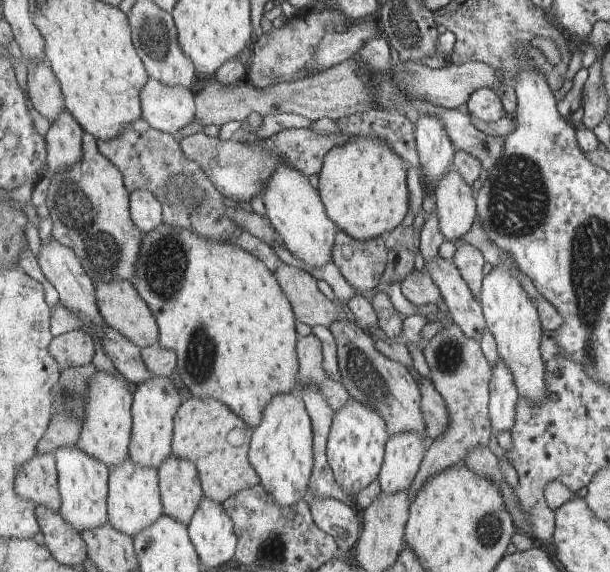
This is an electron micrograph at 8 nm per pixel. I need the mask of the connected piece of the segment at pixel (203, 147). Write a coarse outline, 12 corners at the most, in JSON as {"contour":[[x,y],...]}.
{"contour":[[285,129],[252,143],[205,132],[180,141],[219,192],[263,197],[292,165],[320,175],[342,137]]}

